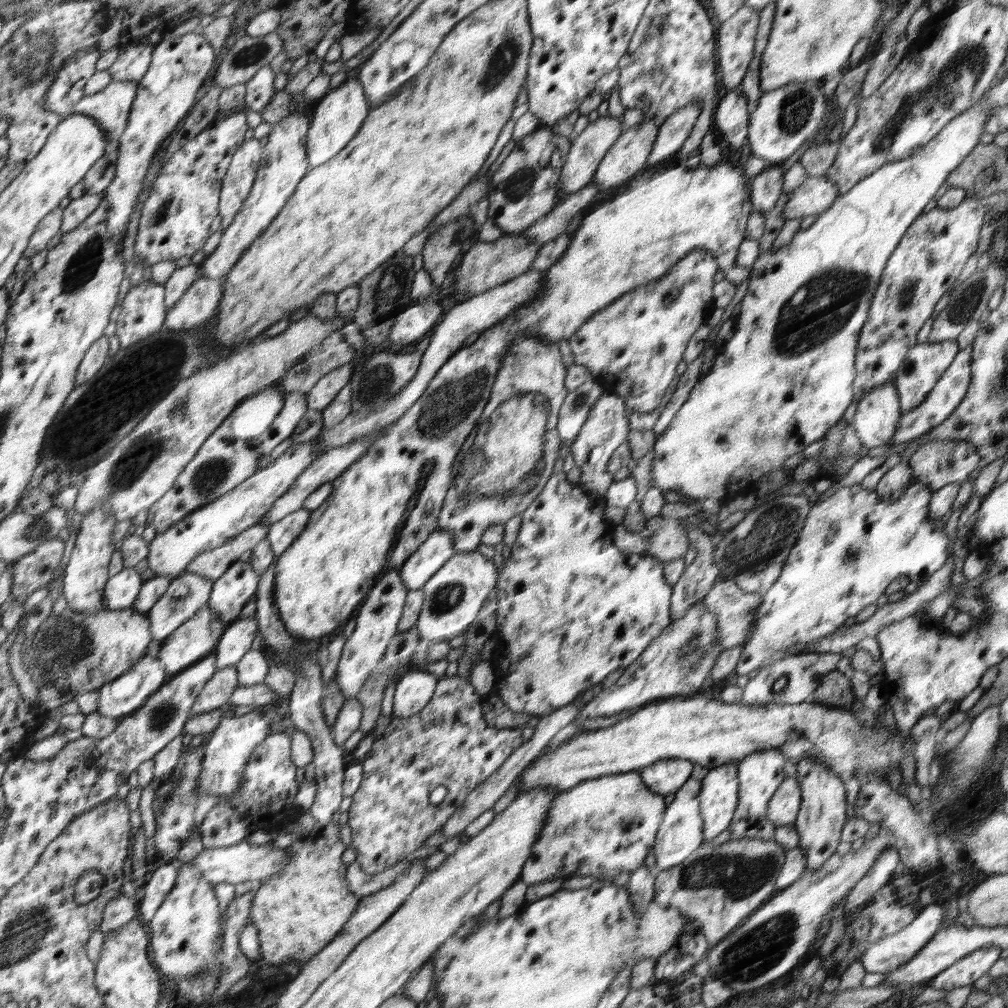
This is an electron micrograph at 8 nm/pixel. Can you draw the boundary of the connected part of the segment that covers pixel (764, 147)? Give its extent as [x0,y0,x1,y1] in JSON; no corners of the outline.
[747,81,826,165]

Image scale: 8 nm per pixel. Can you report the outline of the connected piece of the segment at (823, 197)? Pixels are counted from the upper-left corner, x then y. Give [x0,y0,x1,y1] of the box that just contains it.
[784,177,840,221]

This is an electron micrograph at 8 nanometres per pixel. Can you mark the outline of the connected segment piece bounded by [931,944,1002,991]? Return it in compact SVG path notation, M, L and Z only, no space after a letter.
M995 944L974 949L970 954L963 956L958 962L933 977L931 987L934 990L950 991L976 982L1001 958L1001 950L1002 948Z

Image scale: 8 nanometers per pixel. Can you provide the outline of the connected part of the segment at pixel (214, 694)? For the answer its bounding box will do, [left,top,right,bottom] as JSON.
[192,667,240,717]

